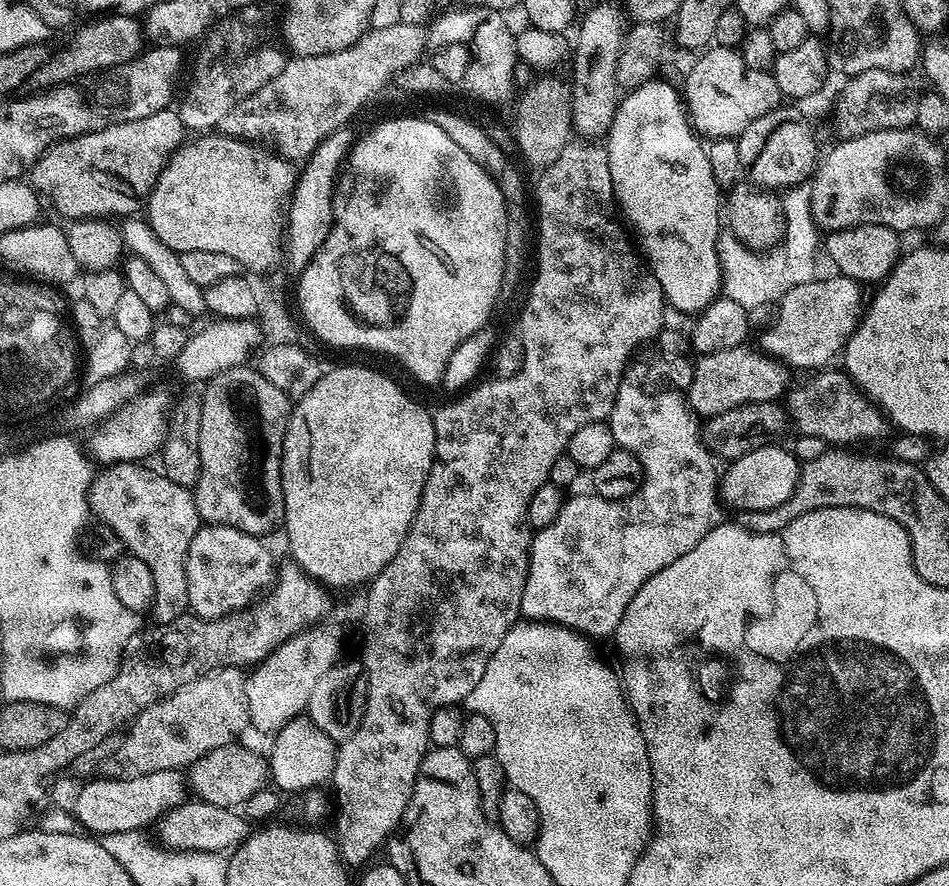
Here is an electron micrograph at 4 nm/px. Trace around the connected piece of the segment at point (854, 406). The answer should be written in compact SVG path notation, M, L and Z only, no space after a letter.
M820 370L815 373L813 380L802 385L801 388L793 387L786 396L786 410L797 433L805 432L814 434L818 438L829 442L848 442L844 440L880 440L884 431L890 428L890 421L884 415L879 404L873 402L860 388L857 387L852 377L843 370Z

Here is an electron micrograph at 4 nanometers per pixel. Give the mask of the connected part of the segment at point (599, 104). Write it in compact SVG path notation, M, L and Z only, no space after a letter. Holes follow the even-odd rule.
M596 4L579 21L580 33L574 36L574 59L571 61L572 80L572 127L580 138L607 137L614 122L618 103L616 82L616 60L623 46L625 27L620 22L622 14L612 4ZM576 60L576 61L575 61ZM600 136L600 137L596 137Z

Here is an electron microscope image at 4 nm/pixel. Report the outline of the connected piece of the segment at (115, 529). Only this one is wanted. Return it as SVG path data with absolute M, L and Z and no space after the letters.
M133 462L131 464L110 464L101 467L99 471L93 475L92 487L88 489L88 506L93 517L97 516L122 543L125 544L127 551L133 556L137 556L146 562L146 566L150 568L150 574L153 576L154 590L156 591L155 599L150 607L151 614L156 615L157 625L166 626L170 622L174 622L179 616L185 615L189 611L188 607L188 579L186 578L186 554L190 550L190 542L194 538L194 534L201 528L202 521L200 519L200 512L196 509L196 498L193 489L183 488L178 486L178 482L170 482L170 478L166 478L163 471L155 470L151 472L150 469L144 468L143 463Z

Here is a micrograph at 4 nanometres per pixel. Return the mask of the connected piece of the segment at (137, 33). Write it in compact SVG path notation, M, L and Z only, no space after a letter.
M104 14L89 19L56 53L45 55L44 61L34 70L30 84L33 89L47 90L60 84L70 84L81 76L94 72L105 72L119 64L130 62L146 48L146 35L143 23L132 14Z

